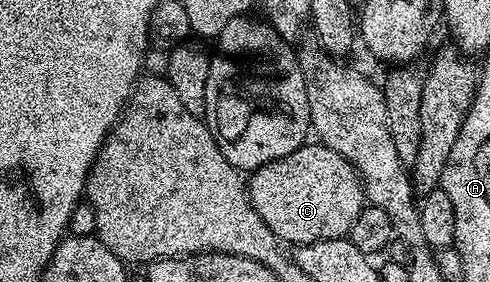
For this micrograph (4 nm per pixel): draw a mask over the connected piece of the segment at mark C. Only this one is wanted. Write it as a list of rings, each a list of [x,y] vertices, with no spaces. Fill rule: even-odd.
[[[308,141],[293,153],[250,172],[246,189],[253,209],[261,213],[261,221],[287,245],[350,236],[353,221],[365,206],[363,185],[355,166],[318,141]]]

